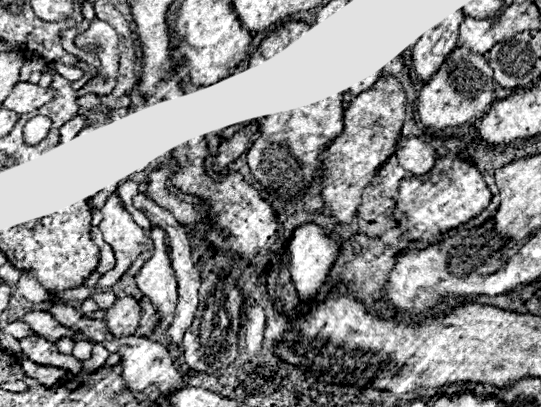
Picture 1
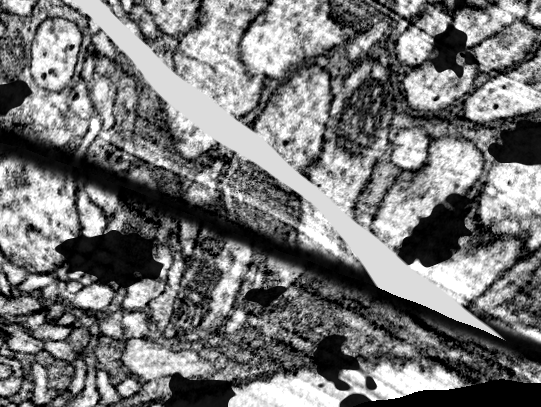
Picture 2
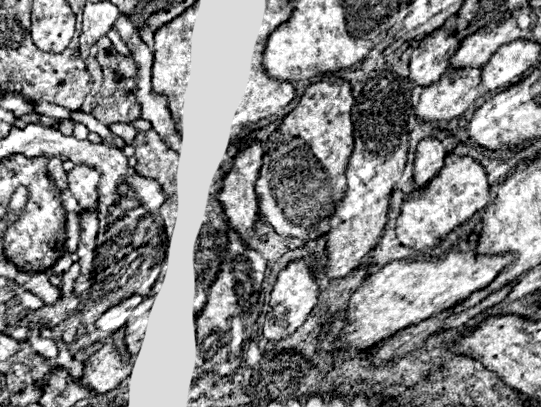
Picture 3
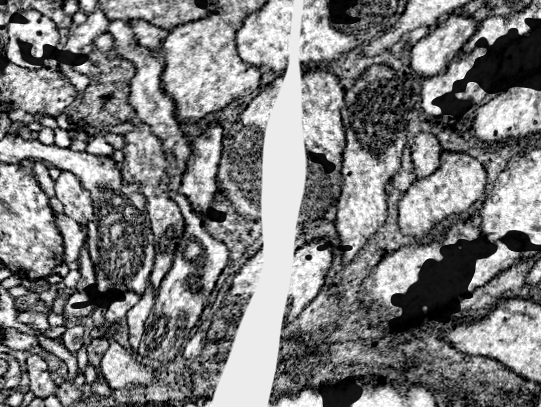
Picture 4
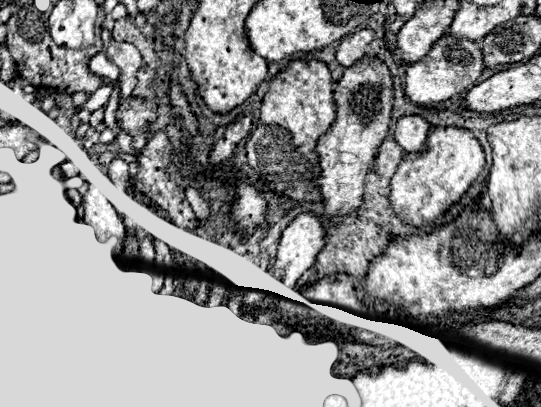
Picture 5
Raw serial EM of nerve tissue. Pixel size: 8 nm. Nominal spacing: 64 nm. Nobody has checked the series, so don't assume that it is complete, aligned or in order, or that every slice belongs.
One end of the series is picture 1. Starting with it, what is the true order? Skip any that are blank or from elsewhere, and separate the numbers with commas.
1, 5, 2, 4, 3

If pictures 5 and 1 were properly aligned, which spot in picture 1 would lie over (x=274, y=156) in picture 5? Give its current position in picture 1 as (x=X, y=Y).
(x=274, y=170)

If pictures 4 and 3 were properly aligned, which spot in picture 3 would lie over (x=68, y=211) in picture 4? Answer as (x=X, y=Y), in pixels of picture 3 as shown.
(x=80, y=204)

